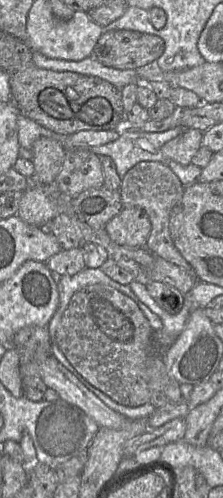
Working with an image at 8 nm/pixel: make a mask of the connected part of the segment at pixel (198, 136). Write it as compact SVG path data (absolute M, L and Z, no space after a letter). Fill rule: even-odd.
M184 128L177 137L162 146L162 154L168 160L184 166L188 165L202 146L202 137L202 131L194 128Z

